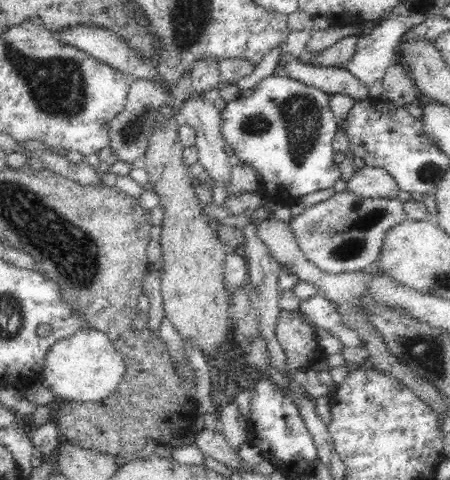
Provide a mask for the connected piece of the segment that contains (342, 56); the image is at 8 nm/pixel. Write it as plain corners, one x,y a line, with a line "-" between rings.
359,35
347,36
330,48
326,48
325,51
314,53
311,57
307,56
307,52
304,52
298,59
314,66
346,67
352,56
355,55
358,39

